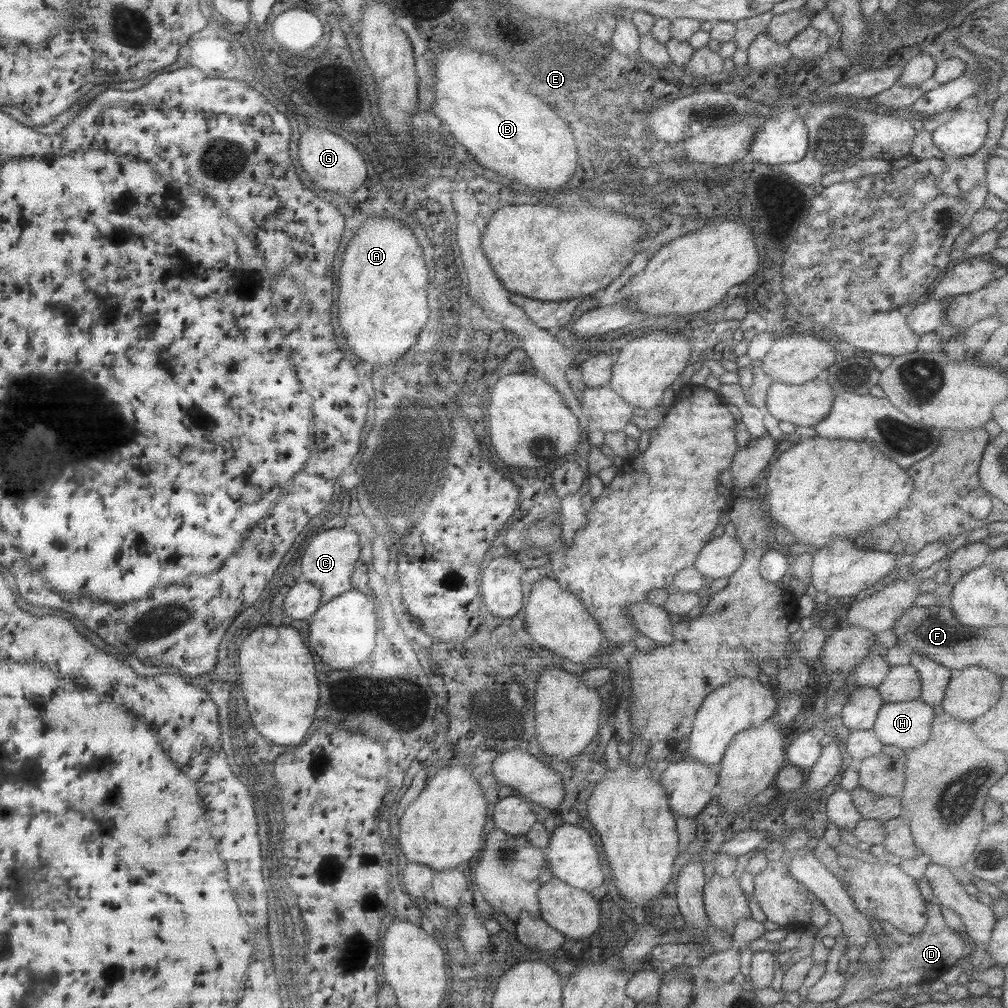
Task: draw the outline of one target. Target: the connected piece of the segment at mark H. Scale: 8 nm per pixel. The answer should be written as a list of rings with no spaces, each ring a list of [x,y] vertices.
[[[920,700],[884,703],[870,729],[881,744],[903,749],[928,740],[933,719],[932,707]]]

